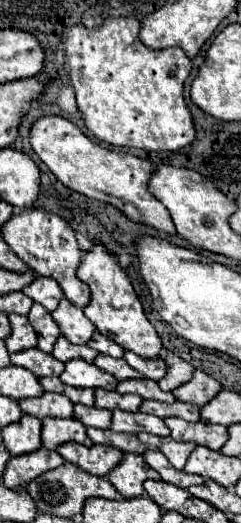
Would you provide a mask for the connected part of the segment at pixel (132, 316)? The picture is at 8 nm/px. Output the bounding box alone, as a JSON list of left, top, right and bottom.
[77,246,163,358]

